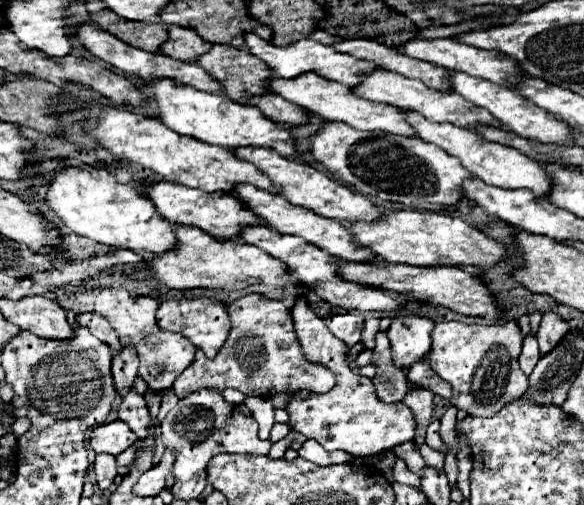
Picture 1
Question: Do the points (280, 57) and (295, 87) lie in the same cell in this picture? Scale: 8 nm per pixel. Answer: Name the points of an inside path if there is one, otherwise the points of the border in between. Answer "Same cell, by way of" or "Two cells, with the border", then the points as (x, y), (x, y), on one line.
Two cells, with the border (273, 77), (290, 79), (296, 78), (300, 74), (316, 73), (322, 78), (351, 87)

